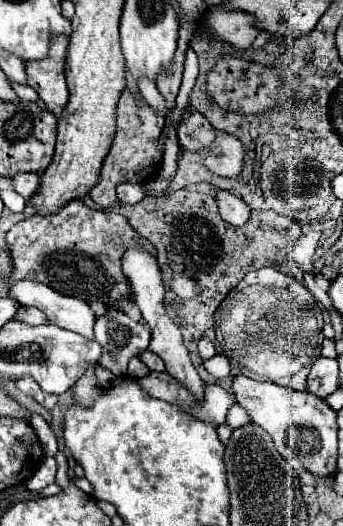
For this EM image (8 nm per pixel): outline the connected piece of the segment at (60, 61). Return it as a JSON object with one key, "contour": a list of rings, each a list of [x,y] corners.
{"contour":[[[55,34],[49,42],[47,58],[25,62],[27,84],[35,88],[35,92],[51,112],[59,112],[69,100],[69,90],[65,84],[67,44],[69,36]]]}

